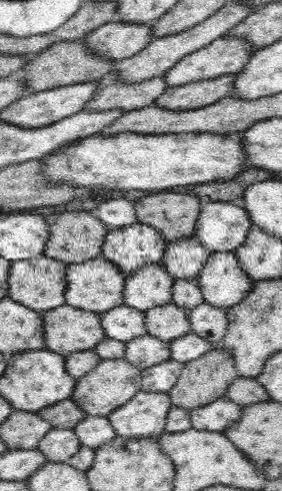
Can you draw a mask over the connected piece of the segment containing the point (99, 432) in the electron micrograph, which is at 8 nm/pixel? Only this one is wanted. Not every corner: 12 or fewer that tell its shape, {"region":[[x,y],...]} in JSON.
{"region":[[87,415],[73,429],[92,449],[117,436],[107,417]]}

